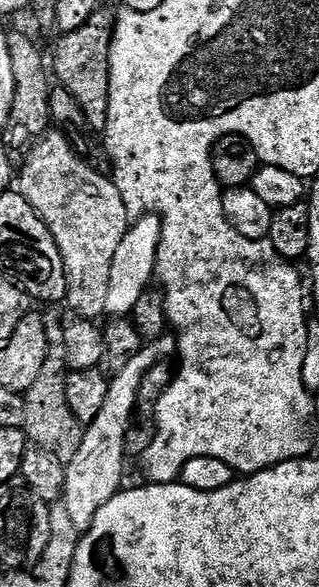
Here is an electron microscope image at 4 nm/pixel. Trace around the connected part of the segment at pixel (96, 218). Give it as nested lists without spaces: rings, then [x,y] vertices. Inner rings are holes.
[[[48,131],[25,157],[23,173],[17,176],[17,191],[37,210],[45,226],[49,226],[53,242],[61,250],[67,275],[66,307],[71,307],[68,309],[74,315],[98,321],[105,313],[109,274],[117,246],[128,230],[129,217],[114,179],[102,176],[83,160],[86,159],[71,149],[62,132]]]

